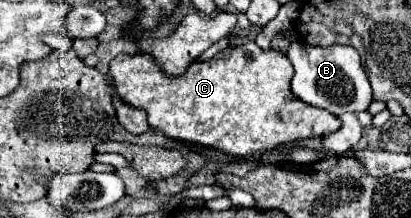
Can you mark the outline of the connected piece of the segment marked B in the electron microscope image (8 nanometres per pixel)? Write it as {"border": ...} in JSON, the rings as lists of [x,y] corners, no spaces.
{"border":[[[293,41],[287,51],[289,61],[295,67],[295,75],[291,79],[291,91],[301,101],[327,109],[333,115],[341,115],[347,111],[359,113],[367,111],[373,101],[373,91],[367,81],[367,75],[361,67],[359,53],[349,45],[333,45],[333,47],[313,47],[303,41]]]}

